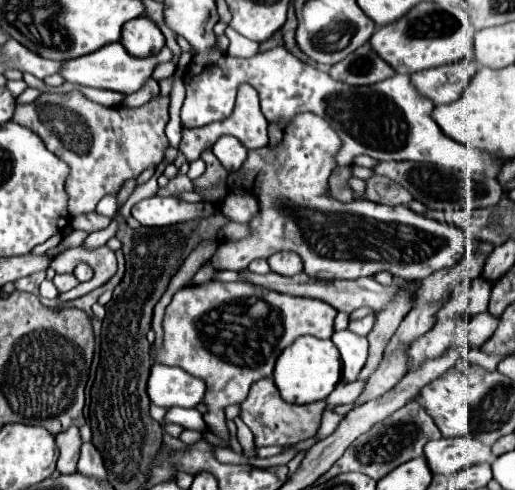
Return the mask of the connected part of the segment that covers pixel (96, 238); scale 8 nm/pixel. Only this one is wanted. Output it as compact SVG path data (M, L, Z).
M113 218L107 228L89 234L84 241L83 246L88 249L95 249L105 245L110 238L116 235L118 228L119 223L116 218Z

